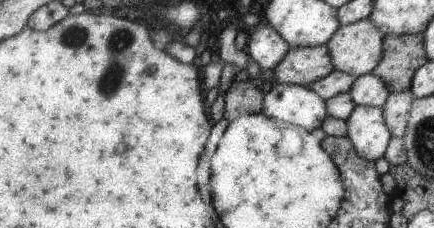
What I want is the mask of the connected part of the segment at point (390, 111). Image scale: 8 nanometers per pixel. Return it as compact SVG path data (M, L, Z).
M403 90L388 95L388 101L385 103L385 122L392 132L392 136L404 137L407 134L409 126L409 112L413 108L416 96L412 90Z

